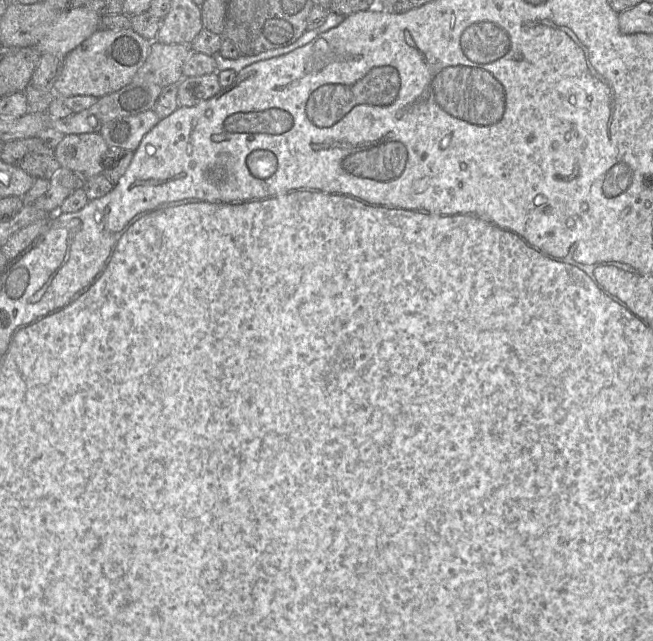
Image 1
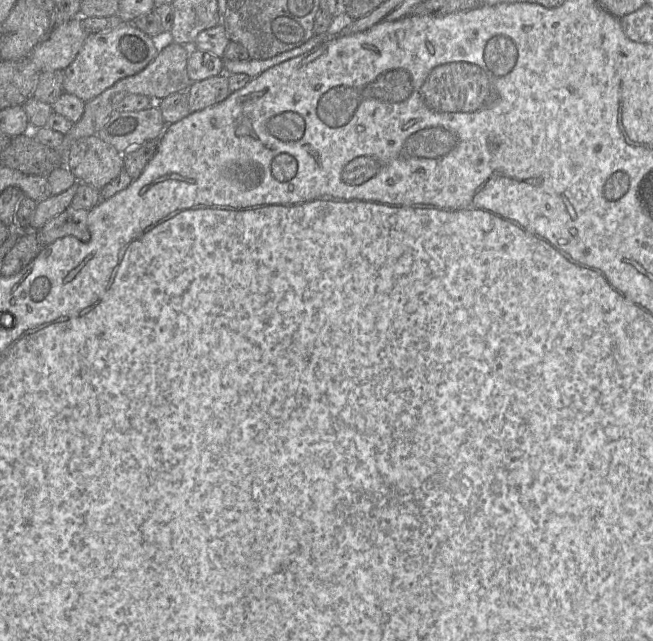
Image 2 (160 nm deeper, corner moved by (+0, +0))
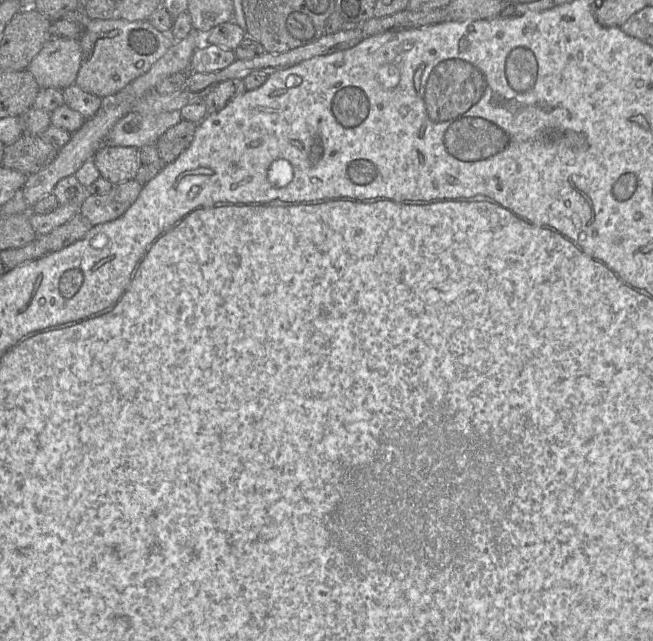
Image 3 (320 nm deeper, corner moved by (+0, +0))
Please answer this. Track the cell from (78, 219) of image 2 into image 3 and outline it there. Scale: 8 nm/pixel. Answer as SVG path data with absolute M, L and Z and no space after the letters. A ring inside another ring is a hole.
M129 180L116 185L104 195L90 195L80 206L78 215L86 218L92 226L107 223L120 218L137 200L144 185L135 180Z

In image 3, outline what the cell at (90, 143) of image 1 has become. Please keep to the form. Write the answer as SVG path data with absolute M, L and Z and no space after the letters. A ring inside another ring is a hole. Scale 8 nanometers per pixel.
M102 145L93 161L100 177L116 185L134 180L140 166L139 150L134 147Z

